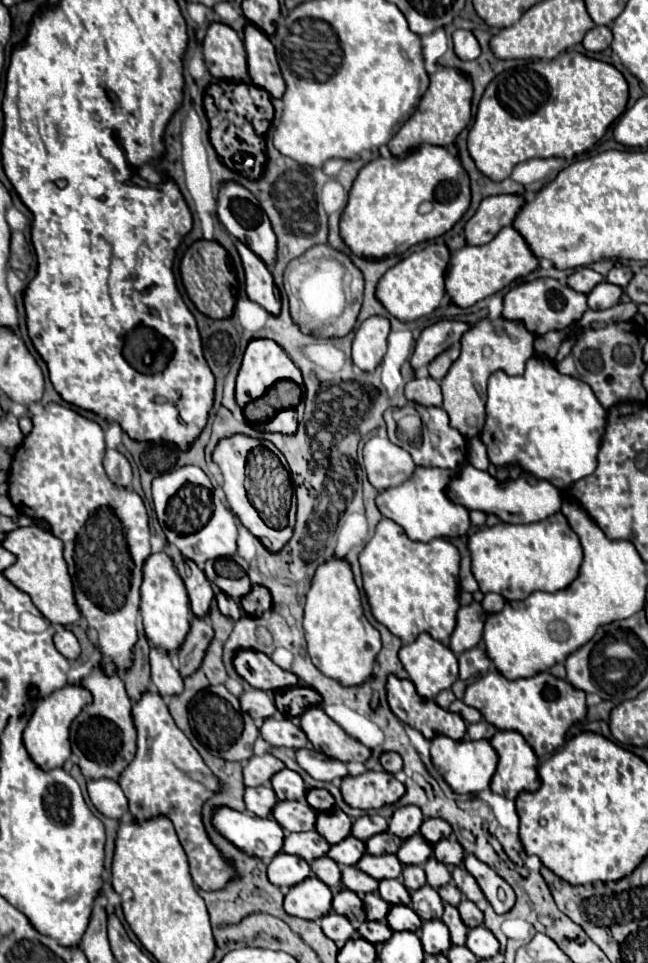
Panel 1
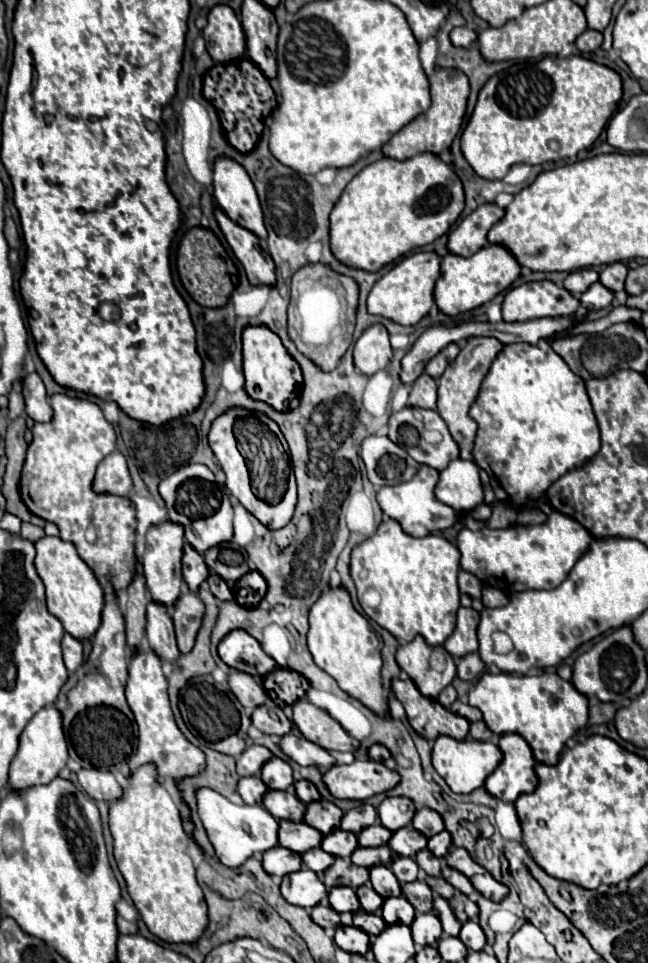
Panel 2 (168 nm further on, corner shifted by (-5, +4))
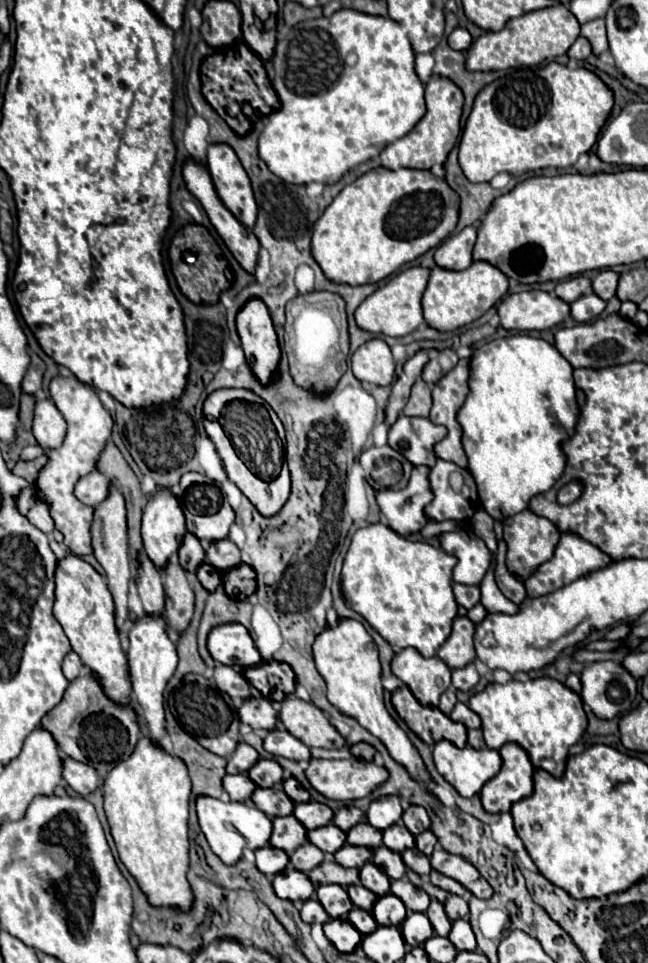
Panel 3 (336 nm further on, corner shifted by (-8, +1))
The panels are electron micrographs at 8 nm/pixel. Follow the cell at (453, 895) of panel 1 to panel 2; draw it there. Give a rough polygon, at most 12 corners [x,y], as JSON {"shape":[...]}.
{"shape":[[427,878],[433,892],[451,900],[455,888],[445,878]]}

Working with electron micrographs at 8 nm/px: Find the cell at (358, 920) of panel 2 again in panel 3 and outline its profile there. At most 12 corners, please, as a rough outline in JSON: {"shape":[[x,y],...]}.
{"shape":[[352,907],[350,921],[362,935],[378,927],[374,917],[360,907]]}

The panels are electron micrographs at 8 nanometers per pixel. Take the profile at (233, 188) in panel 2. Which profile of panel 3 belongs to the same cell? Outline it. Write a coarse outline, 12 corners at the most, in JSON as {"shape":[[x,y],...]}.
{"shape":[[210,145],[206,165],[224,205],[252,229],[256,201],[232,147]]}

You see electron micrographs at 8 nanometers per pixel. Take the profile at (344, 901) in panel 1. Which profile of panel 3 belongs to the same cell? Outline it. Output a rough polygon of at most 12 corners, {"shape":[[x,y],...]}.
{"shape":[[320,885],[318,901],[332,919],[346,917],[352,909],[340,885]]}

